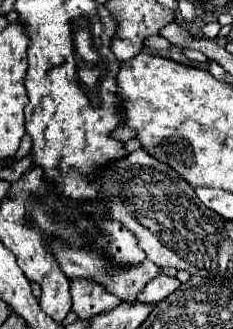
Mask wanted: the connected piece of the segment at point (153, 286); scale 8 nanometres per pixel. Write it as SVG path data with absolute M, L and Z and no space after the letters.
M156 276L152 278L144 290L138 294L138 300L144 304L158 304L160 300L164 300L168 294L172 294L176 288L180 286L178 278L170 278L170 276Z

